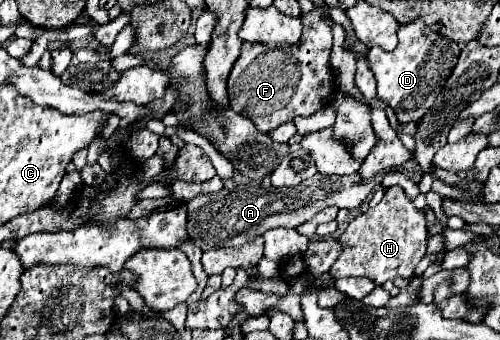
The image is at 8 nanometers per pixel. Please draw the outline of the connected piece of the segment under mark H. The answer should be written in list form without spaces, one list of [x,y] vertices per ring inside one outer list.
[[[389,187],[377,207],[357,215],[341,233],[341,237],[337,237],[341,245],[341,255],[331,265],[329,273],[335,279],[369,277],[377,285],[395,279],[397,275],[411,279],[415,275],[417,263],[427,251],[427,235],[429,233],[425,215],[415,209],[401,187]]]

